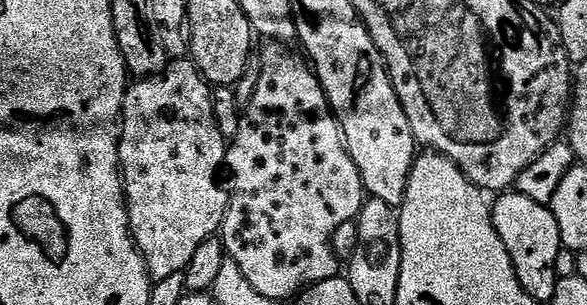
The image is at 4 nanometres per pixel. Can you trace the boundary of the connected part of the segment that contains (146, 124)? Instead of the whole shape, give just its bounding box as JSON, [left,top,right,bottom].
[118,58,229,280]

